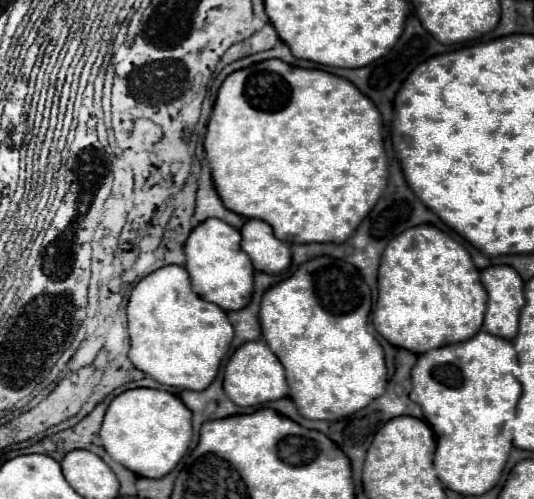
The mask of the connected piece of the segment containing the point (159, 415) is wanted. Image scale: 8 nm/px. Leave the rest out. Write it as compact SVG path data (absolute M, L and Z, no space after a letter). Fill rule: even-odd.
M134 388L118 394L104 416L100 440L112 460L132 470L136 476L162 478L176 468L192 440L192 412L184 402L164 390Z

